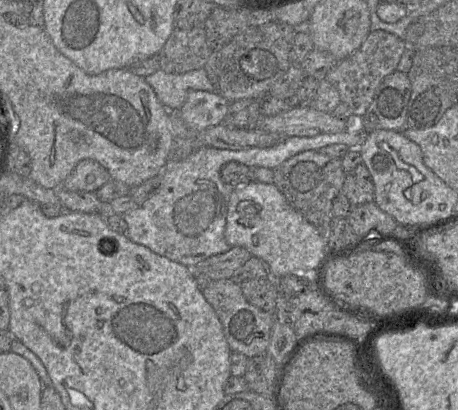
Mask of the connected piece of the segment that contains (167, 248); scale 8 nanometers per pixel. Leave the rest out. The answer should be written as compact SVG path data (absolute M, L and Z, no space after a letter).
M357 121L354 127L340 133L323 133L313 137L291 136L271 147L242 150L202 147L183 160L168 159L156 192L141 206L122 214L128 225L126 236L160 256L194 268L207 258L225 253L231 248L225 240L224 231L233 187L221 179L220 170L223 165L235 161L249 168L274 170L285 160L303 151L321 150L337 143L358 148L363 143L365 134L359 129Z

